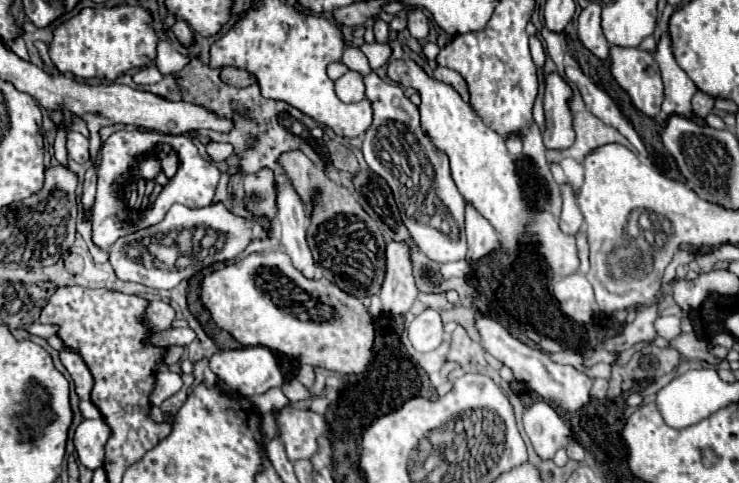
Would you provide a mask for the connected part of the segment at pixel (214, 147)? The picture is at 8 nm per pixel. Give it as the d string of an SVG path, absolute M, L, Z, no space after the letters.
M209 141L207 145L207 153L211 155L211 159L221 161L221 159L229 159L233 153L233 145L231 143L217 143L217 141Z

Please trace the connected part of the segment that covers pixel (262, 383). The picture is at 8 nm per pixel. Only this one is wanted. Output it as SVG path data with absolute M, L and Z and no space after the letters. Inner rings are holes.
M241 347L241 349L225 349L225 351L217 351L211 359L209 359L209 367L211 371L225 381L233 391L237 393L245 393L247 397L251 395L261 395L265 391L269 391L271 387L281 387L283 385L283 375L279 371L277 359L273 357L273 353L267 347Z

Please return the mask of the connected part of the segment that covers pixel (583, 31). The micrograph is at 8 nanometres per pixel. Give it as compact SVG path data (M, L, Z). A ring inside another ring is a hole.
M585 7L581 11L581 15L579 15L579 39L593 55L607 61L609 43L603 35L603 29L601 29L601 9L587 9Z

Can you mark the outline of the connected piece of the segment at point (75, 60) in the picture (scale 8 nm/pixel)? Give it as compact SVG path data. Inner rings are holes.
M119 5L119 7L85 7L75 17L63 21L53 31L53 41L49 45L49 57L55 63L59 71L73 73L83 71L85 67L91 69L91 79L103 79L103 81L115 81L117 77L125 75L131 69L139 69L147 65L151 59L155 59L159 37L153 29L153 17L151 11L141 5ZM85 47L91 47L91 53L85 57Z

